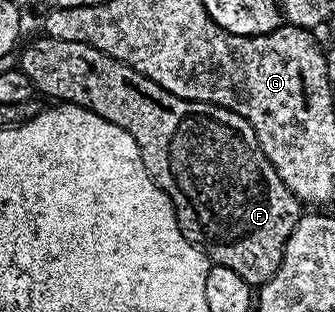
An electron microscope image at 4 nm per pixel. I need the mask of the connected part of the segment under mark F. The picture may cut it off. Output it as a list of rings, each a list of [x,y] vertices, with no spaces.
[[[44,36],[39,39],[33,44],[25,46],[20,60],[18,56],[18,69],[29,78],[35,91],[41,97],[53,96],[53,101],[56,102],[77,104],[80,108],[89,108],[94,114],[106,118],[106,122],[114,122],[114,126],[122,126],[126,129],[130,138],[134,138],[134,142],[138,142],[138,150],[142,154],[142,162],[146,166],[146,170],[154,178],[156,185],[170,198],[182,234],[190,243],[199,246],[213,265],[226,270],[234,270],[234,274],[238,274],[238,278],[242,278],[247,284],[253,286],[263,286],[270,278],[274,278],[274,274],[284,257],[286,242],[290,238],[290,234],[294,234],[294,226],[298,226],[300,221],[302,201],[288,189],[286,182],[282,182],[282,178],[278,178],[278,170],[274,170],[270,158],[266,158],[266,154],[258,142],[258,134],[254,134],[254,126],[250,126],[250,122],[246,122],[246,118],[242,118],[242,114],[234,114],[234,110],[226,110],[222,106],[210,102],[194,102],[186,98],[178,98],[174,94],[170,94],[170,90],[162,90],[162,86],[158,86],[158,82],[150,82],[150,78],[146,78],[138,70],[110,58],[102,50],[91,48],[88,44],[56,40],[52,36]]]

